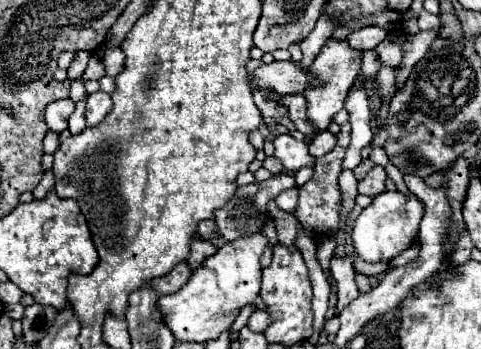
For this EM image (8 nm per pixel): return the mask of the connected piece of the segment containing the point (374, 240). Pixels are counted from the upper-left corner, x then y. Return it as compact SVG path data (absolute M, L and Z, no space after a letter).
M394 190L372 198L370 206L366 206L360 212L352 228L352 242L354 242L356 254L368 262L396 258L400 252L410 248L410 244L416 240L422 216L424 216L424 204L414 194L406 196Z

